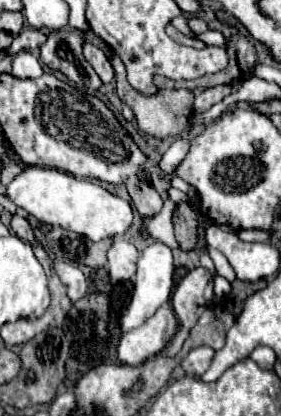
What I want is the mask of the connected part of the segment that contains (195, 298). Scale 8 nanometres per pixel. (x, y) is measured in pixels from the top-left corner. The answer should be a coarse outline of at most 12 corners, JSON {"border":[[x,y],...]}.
{"border":[[196,267],[174,289],[178,329],[164,351],[176,355],[198,317],[208,309],[212,279]]}

